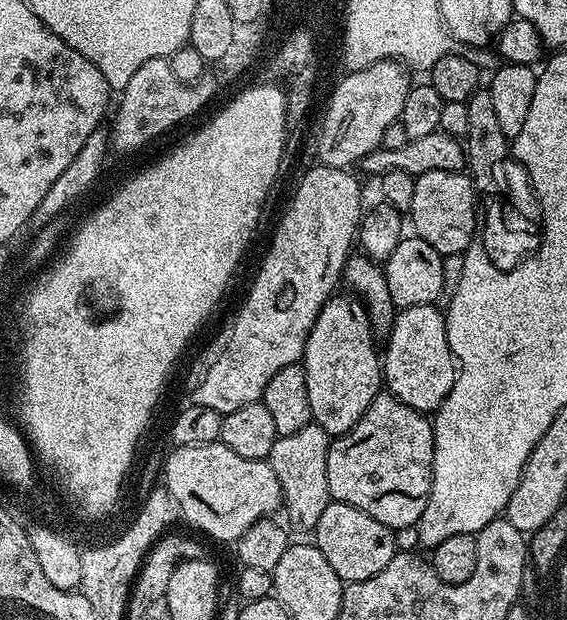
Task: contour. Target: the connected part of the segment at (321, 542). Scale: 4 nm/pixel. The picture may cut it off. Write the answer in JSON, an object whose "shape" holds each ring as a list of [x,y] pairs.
{"shape":[[[331,502],[327,510],[323,510],[315,535],[317,549],[323,558],[327,558],[327,563],[335,569],[335,574],[339,574],[343,582],[351,584],[375,578],[375,574],[379,574],[379,570],[383,570],[383,566],[387,566],[387,562],[391,562],[399,550],[399,544],[393,537],[396,536],[394,529],[383,526],[383,522],[375,522],[371,514],[363,514],[363,510],[355,506],[336,502]]]}

